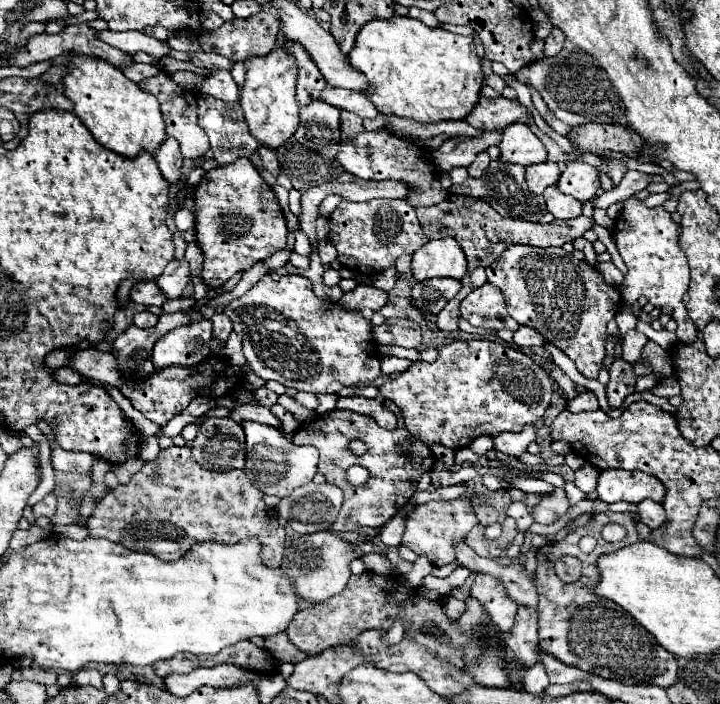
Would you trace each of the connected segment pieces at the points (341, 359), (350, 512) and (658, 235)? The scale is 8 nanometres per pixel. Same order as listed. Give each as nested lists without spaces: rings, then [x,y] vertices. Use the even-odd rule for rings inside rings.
[[[265,275],[243,297],[231,301],[223,313],[227,313],[233,321],[233,331],[243,339],[247,365],[265,381],[273,379],[285,387],[295,387],[297,391],[337,393],[341,387],[373,383],[381,375],[377,343],[371,337],[371,323],[357,311],[343,311],[337,303],[315,297],[311,281],[303,275],[283,275],[279,281]]]
[[[335,409],[323,417],[323,429],[297,429],[293,435],[295,445],[313,445],[319,449],[321,455],[321,473],[327,477],[327,483],[333,483],[343,489],[345,501],[337,515],[337,521],[331,525],[335,531],[357,531],[361,527],[377,529],[385,525],[387,519],[391,519],[403,505],[409,503],[411,495],[417,489],[417,483],[425,471],[433,469],[435,457],[431,449],[425,445],[411,445],[415,453],[411,453],[409,459],[401,457],[399,453],[399,441],[407,441],[407,429],[403,433],[381,429],[373,417],[349,411],[349,409]],[[353,439],[359,439],[367,445],[367,451],[363,455],[355,455],[349,449],[349,443]],[[351,465],[363,465],[369,469],[369,481],[361,487],[349,487],[345,481],[345,471]]]
[[[635,197],[623,201],[623,205],[623,213],[615,223],[615,245],[627,265],[625,281],[619,287],[623,301],[635,303],[639,297],[647,297],[651,305],[671,307],[671,317],[677,321],[677,341],[693,343],[697,339],[697,329],[693,327],[693,321],[687,317],[687,309],[681,303],[681,297],[689,287],[689,265],[677,245],[681,233],[679,225],[673,223],[671,215],[663,207],[649,209]]]

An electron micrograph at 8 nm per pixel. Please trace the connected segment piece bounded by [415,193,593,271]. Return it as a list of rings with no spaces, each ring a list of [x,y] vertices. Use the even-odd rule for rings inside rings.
[[[451,193],[445,201],[433,205],[433,207],[419,207],[417,211],[417,219],[421,223],[423,233],[429,239],[441,239],[441,237],[453,237],[461,249],[467,255],[469,267],[467,271],[475,269],[475,267],[487,267],[491,265],[499,253],[511,245],[511,243],[521,243],[521,245],[535,245],[535,247],[561,247],[565,243],[573,242],[573,239],[581,237],[587,229],[593,227],[593,219],[591,217],[577,217],[577,219],[555,219],[553,223],[547,225],[539,225],[539,223],[531,223],[531,221],[523,221],[523,219],[511,219],[511,217],[501,217],[487,201],[483,199],[473,199],[467,195],[457,195]]]

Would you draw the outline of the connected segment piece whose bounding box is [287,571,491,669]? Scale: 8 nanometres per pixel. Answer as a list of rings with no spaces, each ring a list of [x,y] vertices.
[[[363,571],[361,575],[351,575],[347,587],[339,595],[333,595],[329,601],[319,603],[317,609],[301,609],[291,619],[291,625],[287,627],[287,635],[289,635],[291,643],[297,649],[301,649],[307,657],[315,657],[315,653],[323,653],[323,649],[353,641],[355,637],[359,637],[359,633],[363,633],[363,629],[391,629],[391,625],[397,619],[401,619],[405,625],[405,633],[411,633],[411,637],[415,637],[415,641],[419,641],[419,645],[423,645],[425,649],[431,649],[433,653],[439,653],[439,657],[445,657],[445,661],[451,661],[453,665],[457,665],[457,669],[463,669],[463,665],[475,665],[475,657],[479,657],[479,645],[477,645],[479,639],[477,637],[483,631],[483,625],[491,623],[487,611],[475,597],[467,597],[465,605],[467,605],[467,609],[463,611],[459,621],[447,621],[447,615],[443,613],[443,609],[439,609],[437,599],[435,601],[427,599],[421,593],[417,593],[415,589],[407,587],[399,575],[379,575],[379,573]]]

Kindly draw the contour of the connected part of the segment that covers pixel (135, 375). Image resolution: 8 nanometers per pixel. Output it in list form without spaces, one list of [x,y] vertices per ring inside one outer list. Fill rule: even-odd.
[[[177,311],[173,315],[161,315],[159,323],[151,329],[139,329],[131,325],[113,341],[111,355],[115,357],[119,371],[125,381],[145,381],[155,373],[151,363],[151,349],[159,337],[167,331],[187,325],[191,319],[185,311]]]

